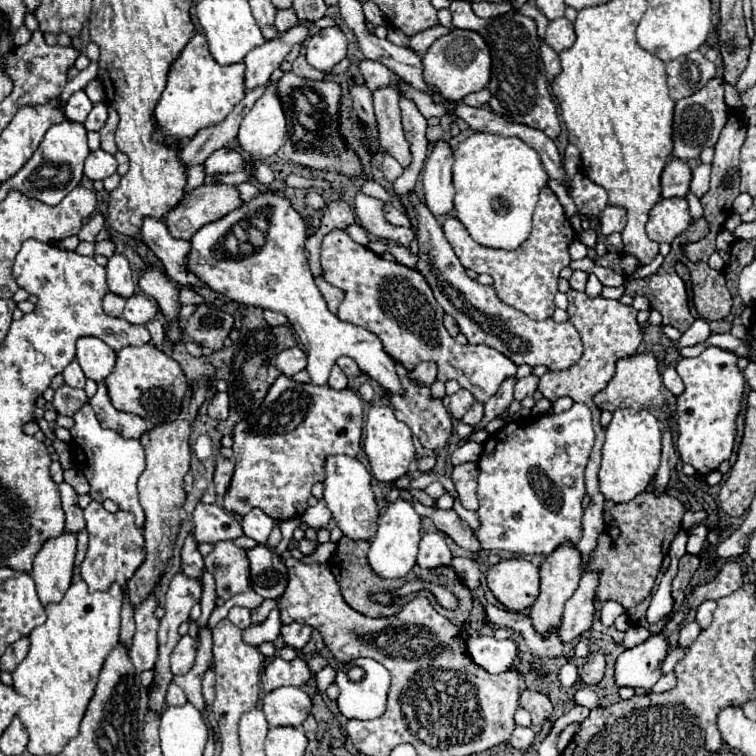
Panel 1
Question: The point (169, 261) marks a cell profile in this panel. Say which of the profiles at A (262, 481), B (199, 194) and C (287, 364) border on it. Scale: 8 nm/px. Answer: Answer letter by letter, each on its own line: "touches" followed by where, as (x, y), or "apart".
A: apart
B: touches (170, 233)
C: apart

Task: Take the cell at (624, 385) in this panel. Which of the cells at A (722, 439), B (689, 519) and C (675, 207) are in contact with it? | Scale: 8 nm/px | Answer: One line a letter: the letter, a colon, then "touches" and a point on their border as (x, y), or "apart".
A: touches (676, 406)
B: apart
C: apart

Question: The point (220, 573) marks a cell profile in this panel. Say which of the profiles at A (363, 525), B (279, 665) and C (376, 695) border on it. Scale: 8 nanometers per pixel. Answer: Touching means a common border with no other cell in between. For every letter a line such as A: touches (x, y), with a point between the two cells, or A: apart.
A: apart
B: apart
C: apart

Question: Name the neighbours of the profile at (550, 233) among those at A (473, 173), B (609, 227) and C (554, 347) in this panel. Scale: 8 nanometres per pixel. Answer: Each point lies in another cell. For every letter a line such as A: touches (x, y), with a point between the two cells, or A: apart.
A: touches (497, 247)
B: apart
C: touches (518, 309)

